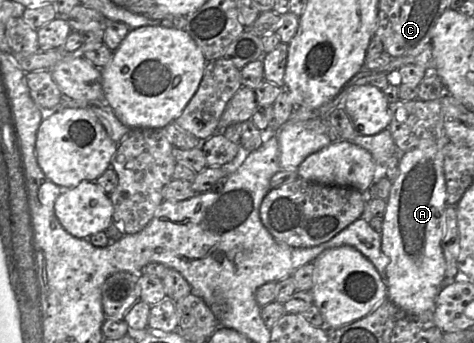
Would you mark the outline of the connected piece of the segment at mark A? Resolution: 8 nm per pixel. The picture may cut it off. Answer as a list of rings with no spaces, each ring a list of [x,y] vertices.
[[[432,145],[400,154],[399,173],[392,182],[382,218],[381,250],[388,259],[387,299],[411,314],[434,308],[446,278],[441,248],[447,207],[442,148]]]

